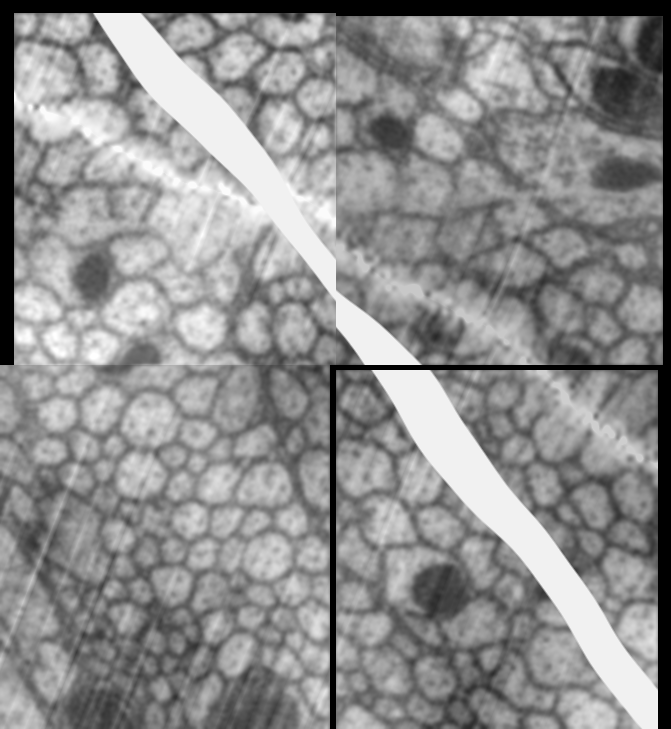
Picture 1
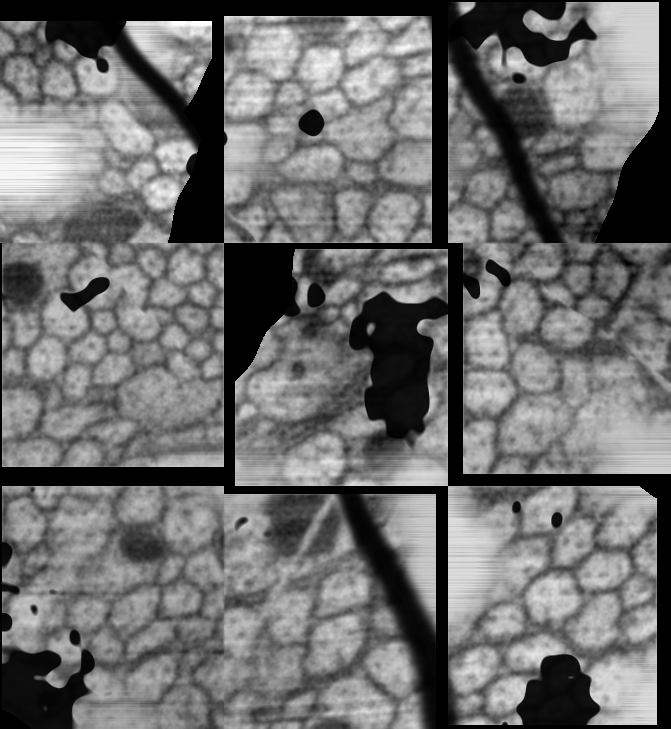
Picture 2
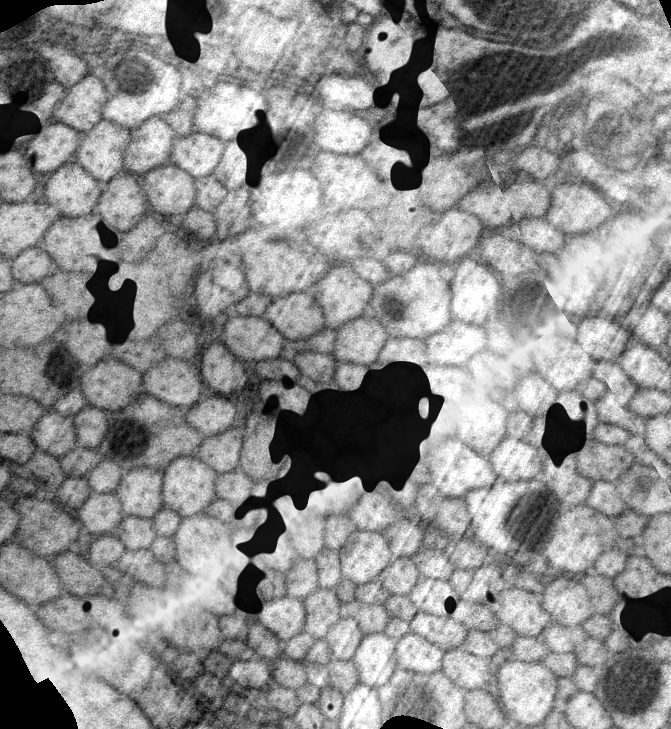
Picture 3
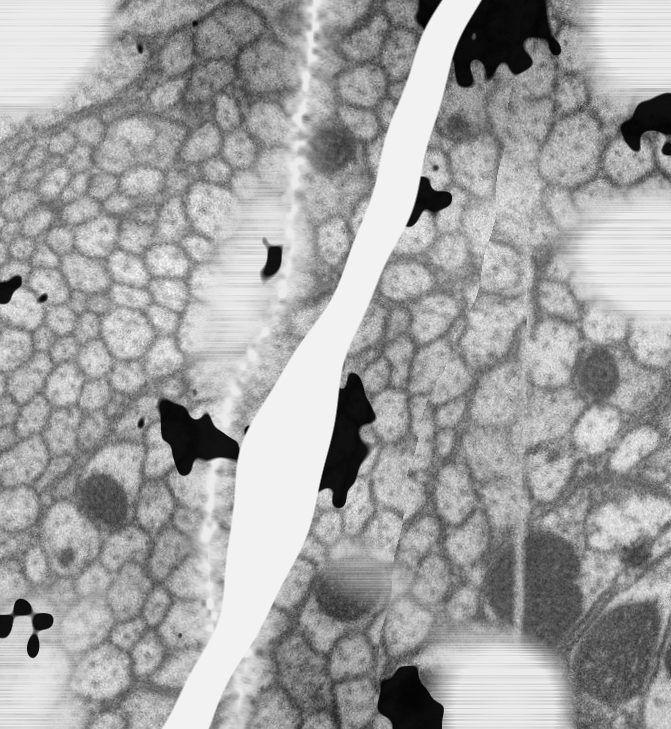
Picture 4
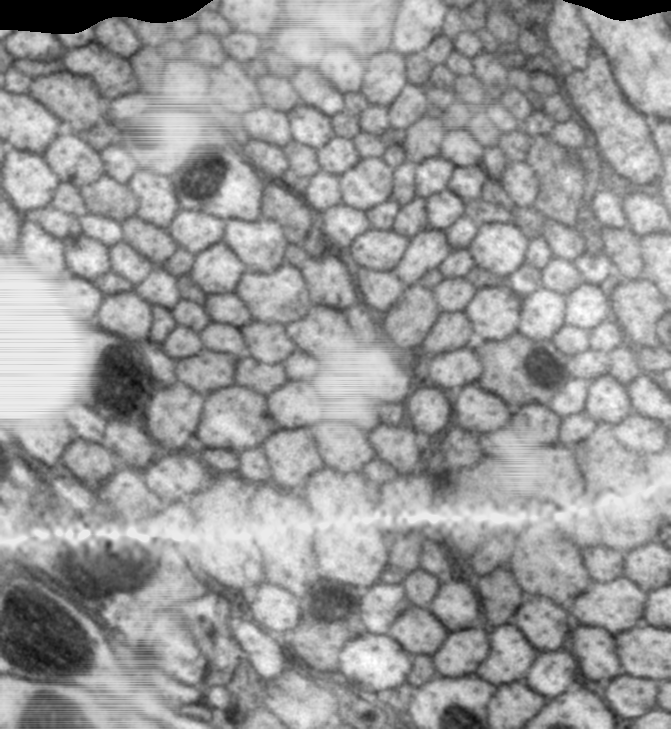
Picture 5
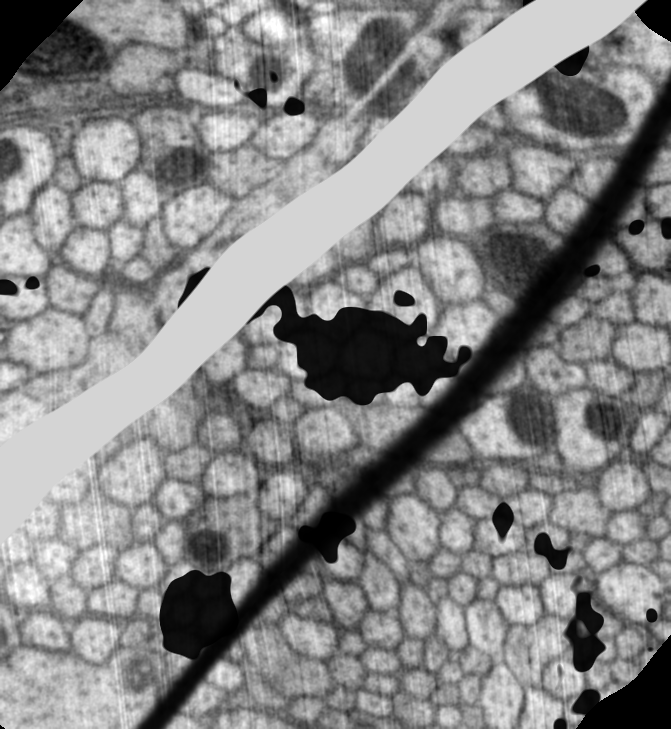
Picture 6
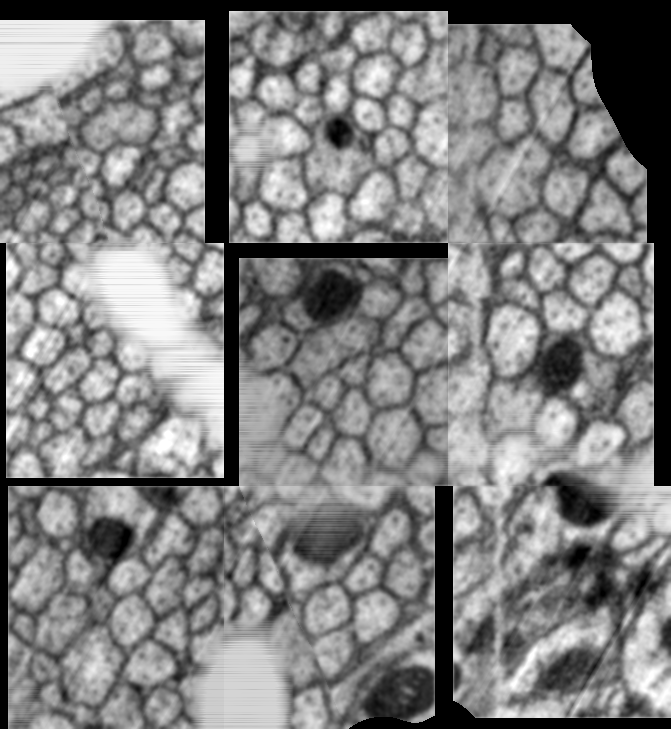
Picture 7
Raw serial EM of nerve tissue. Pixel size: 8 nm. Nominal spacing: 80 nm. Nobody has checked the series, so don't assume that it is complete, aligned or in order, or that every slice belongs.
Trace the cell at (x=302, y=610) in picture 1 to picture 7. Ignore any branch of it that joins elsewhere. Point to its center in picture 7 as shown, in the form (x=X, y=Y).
(x=99, y=382)

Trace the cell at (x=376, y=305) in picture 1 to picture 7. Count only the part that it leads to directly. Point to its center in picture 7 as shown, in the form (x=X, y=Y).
(x=440, y=396)

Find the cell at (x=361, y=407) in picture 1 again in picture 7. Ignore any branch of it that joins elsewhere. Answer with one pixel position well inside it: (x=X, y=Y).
(x=308, y=418)

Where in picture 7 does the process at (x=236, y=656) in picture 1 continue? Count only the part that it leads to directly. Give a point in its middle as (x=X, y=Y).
(x=54, y=309)

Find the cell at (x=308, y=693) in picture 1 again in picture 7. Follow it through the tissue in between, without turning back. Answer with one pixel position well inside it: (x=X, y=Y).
(x=16, y=381)

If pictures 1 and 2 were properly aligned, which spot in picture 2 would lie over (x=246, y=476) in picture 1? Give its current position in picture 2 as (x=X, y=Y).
(x=373, y=233)

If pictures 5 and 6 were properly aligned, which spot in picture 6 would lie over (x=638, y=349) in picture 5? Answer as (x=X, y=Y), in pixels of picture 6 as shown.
(x=152, y=624)

